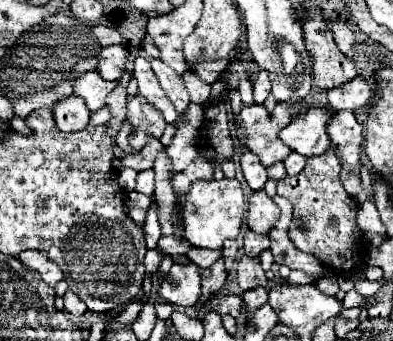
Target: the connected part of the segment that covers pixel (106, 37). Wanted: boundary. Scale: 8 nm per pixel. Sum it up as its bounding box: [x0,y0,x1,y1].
[93,24,121,46]

